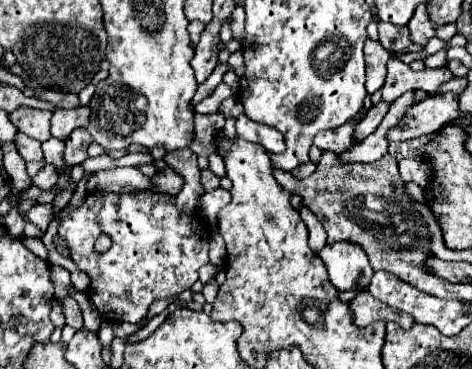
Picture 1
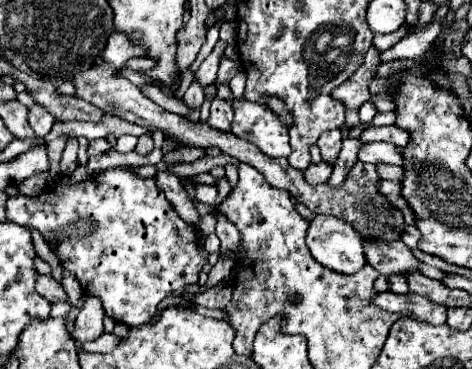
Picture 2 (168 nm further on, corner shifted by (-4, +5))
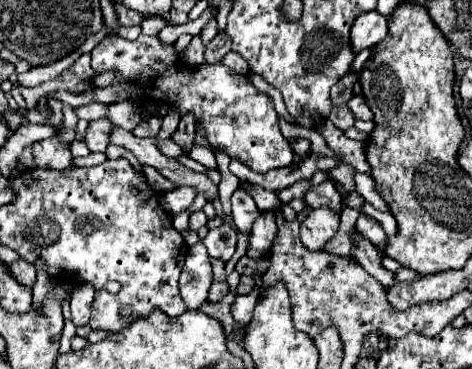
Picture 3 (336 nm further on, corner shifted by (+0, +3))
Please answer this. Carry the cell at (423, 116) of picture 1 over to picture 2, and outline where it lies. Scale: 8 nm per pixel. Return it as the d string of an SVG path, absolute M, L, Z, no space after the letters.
M394 124L390 126L370 126L362 132L360 136L362 142L374 142L374 140L382 140L382 142L390 142L394 146L406 146L408 140L410 140L410 132L408 130L402 130Z

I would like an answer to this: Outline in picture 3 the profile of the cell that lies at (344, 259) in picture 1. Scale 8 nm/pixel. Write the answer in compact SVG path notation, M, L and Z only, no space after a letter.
M322 206L310 210L300 226L300 240L308 250L322 250L322 246L334 236L340 226L340 216Z

